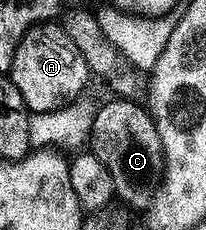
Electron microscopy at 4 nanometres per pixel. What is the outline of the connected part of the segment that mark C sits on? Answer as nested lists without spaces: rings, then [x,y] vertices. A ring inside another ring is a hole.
[[[115,97],[113,101],[104,103],[95,112],[94,119],[90,122],[89,149],[104,164],[104,168],[108,168],[114,181],[117,197],[127,207],[142,212],[152,204],[154,194],[157,193],[162,181],[164,169],[162,141],[140,140],[140,138],[136,138],[136,134],[126,136],[128,134],[128,122],[140,122],[140,120],[130,120],[130,118],[144,118],[144,122],[146,122],[146,117],[150,114],[149,109],[129,98]]]

